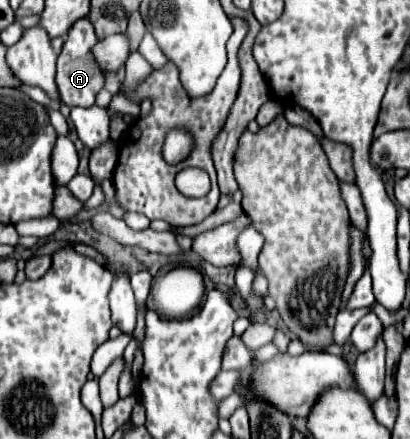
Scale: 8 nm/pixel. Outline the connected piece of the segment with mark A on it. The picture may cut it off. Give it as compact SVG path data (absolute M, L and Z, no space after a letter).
M87 18L77 20L73 28L67 32L67 40L57 58L57 86L59 86L61 102L67 106L83 106L83 108L93 106L97 92L103 88L103 70L97 66L93 56L95 44L97 44L97 38Z

